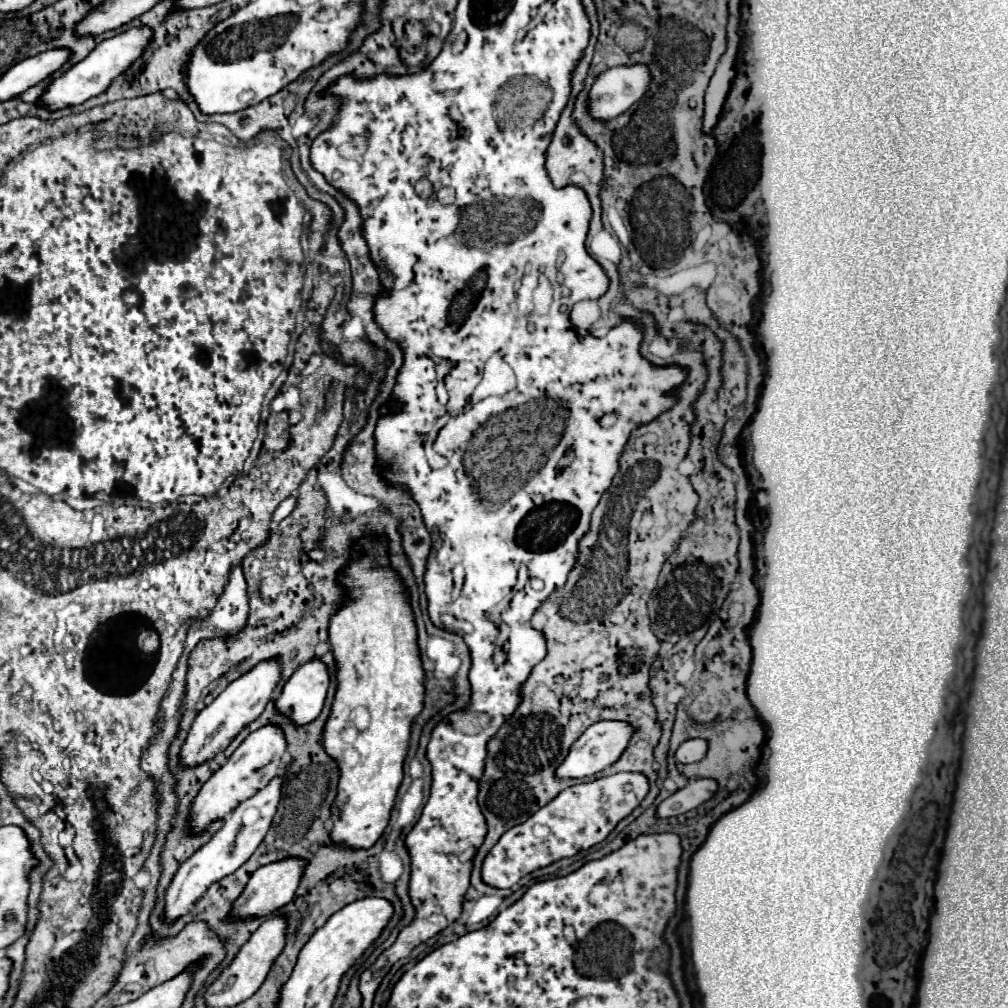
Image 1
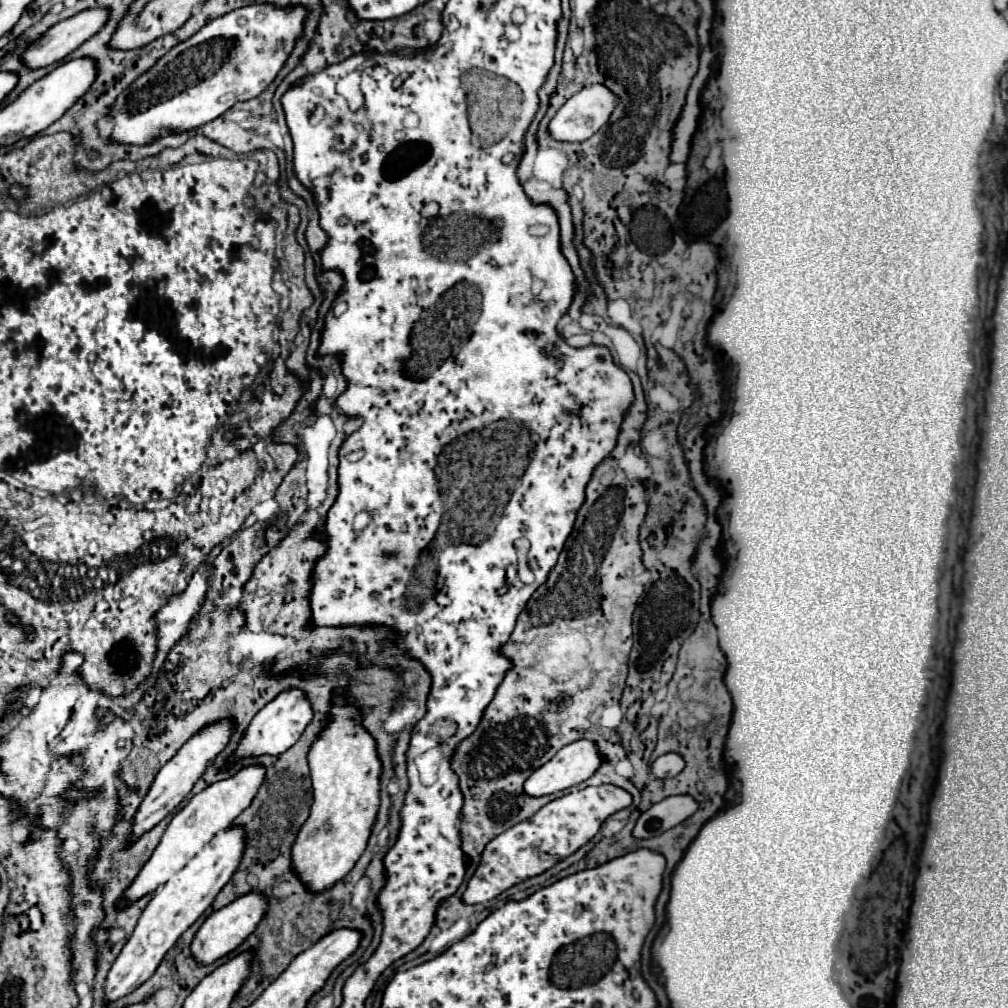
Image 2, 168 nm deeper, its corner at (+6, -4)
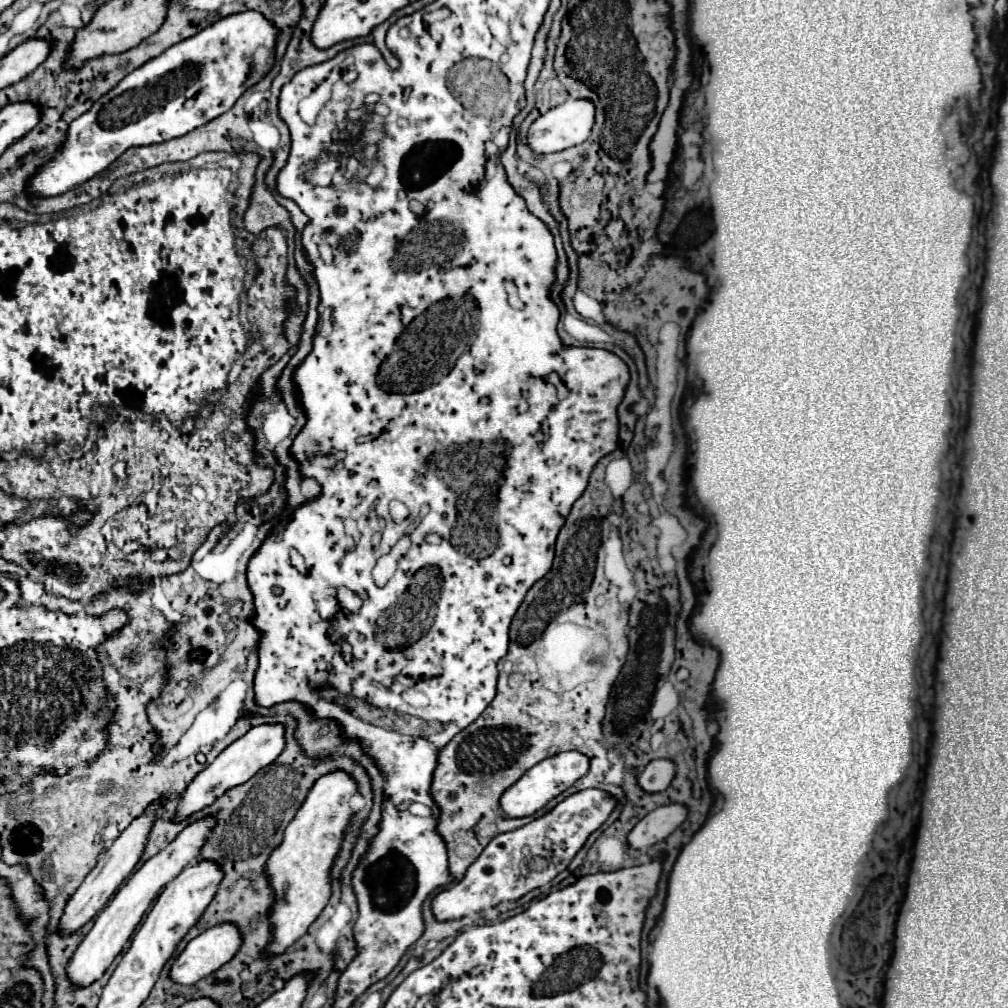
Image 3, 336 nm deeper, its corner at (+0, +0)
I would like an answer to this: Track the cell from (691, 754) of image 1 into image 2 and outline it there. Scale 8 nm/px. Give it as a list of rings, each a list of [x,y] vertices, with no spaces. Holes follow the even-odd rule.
[[[666,753],[652,763],[652,773],[656,777],[674,777],[686,767],[686,761],[678,753]]]

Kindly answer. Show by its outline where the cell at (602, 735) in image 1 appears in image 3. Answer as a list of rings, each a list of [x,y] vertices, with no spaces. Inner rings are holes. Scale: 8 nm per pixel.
[[[568,751],[560,753],[554,757],[548,757],[528,769],[512,787],[508,787],[502,797],[500,797],[500,811],[504,813],[506,819],[516,819],[516,817],[528,817],[546,807],[552,799],[556,799],[560,793],[564,793],[570,785],[574,785],[576,779],[580,779],[588,771],[588,757],[578,753],[578,751]]]

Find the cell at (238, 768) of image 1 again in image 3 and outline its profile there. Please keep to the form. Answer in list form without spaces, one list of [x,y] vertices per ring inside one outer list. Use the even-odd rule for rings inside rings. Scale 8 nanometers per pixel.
[[[206,817],[206,819],[200,819],[192,825],[188,825],[170,845],[166,845],[158,855],[148,859],[134,875],[128,877],[124,887],[120,887],[118,893],[110,899],[110,903],[98,913],[98,917],[94,919],[94,927],[86,933],[86,939],[78,945],[78,949],[74,951],[74,955],[66,967],[68,979],[74,987],[78,987],[78,989],[90,987],[94,981],[98,981],[106,973],[106,969],[112,965],[116,955],[120,955],[120,951],[132,937],[134,929],[142,921],[142,917],[144,917],[146,909],[150,907],[152,899],[156,897],[156,893],[166,883],[170,883],[174,877],[178,877],[180,871],[198,857],[204,841],[206,841],[206,835],[210,833],[212,827],[214,827],[214,817]]]

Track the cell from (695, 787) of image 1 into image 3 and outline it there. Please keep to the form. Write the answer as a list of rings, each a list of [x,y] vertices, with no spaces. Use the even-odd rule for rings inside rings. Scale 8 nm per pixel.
[[[664,805],[648,813],[636,827],[628,833],[628,845],[632,849],[646,849],[654,843],[664,841],[682,821],[686,819],[684,805]]]

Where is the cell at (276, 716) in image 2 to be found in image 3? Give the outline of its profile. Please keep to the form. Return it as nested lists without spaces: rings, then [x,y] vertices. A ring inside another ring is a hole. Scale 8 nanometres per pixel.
[[[258,725],[252,727],[244,737],[236,739],[230,747],[226,747],[216,759],[214,763],[210,763],[204,771],[200,771],[190,785],[186,787],[186,791],[182,793],[182,797],[178,797],[174,811],[172,811],[172,821],[182,823],[186,819],[190,819],[192,815],[196,815],[198,811],[202,811],[204,807],[212,805],[220,795],[224,795],[228,789],[246,783],[248,779],[252,779],[260,769],[264,769],[266,765],[274,763],[276,757],[282,753],[284,749],[284,727],[282,725]]]

